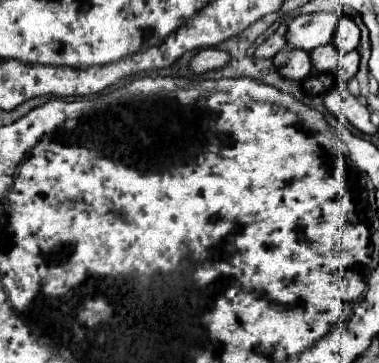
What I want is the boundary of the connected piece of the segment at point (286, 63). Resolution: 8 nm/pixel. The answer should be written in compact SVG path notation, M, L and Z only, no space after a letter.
M282 50L274 56L274 66L280 72L282 78L288 80L296 80L302 82L310 72L312 72L312 64L310 64L310 56L304 50Z

